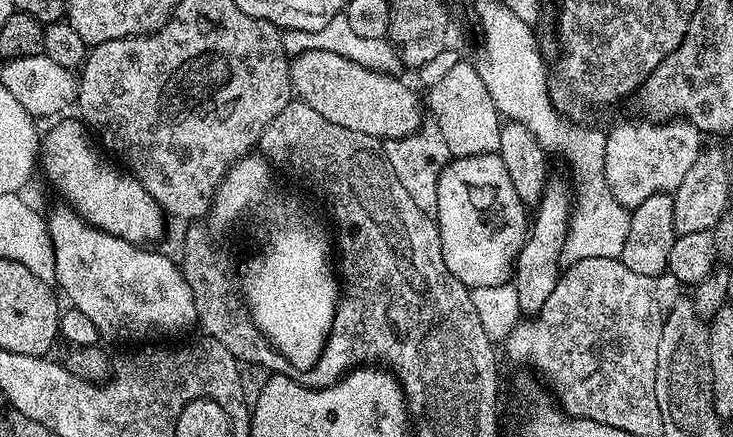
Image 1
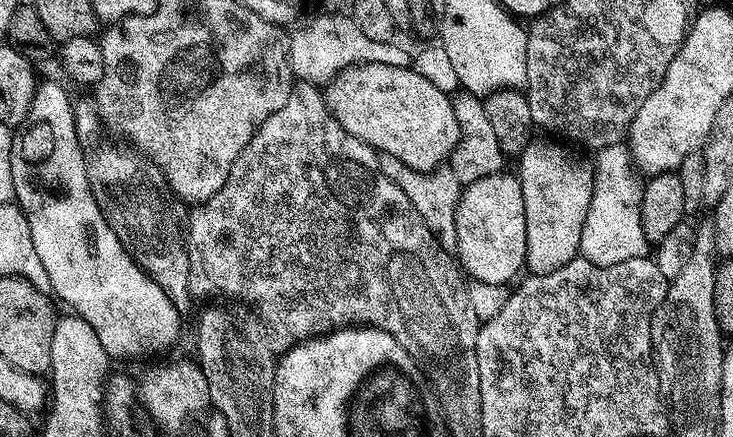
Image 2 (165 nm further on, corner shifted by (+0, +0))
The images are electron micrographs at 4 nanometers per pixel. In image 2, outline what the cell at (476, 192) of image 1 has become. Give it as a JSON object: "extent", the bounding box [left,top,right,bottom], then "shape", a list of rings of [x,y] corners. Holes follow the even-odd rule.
{"extent":[455,170,526,285],"shape":[[[505,170],[498,174],[490,174],[486,178],[478,178],[478,182],[467,185],[461,191],[460,202],[456,211],[458,238],[456,239],[455,253],[458,255],[461,269],[473,280],[511,285],[525,271],[526,206],[522,206],[520,177],[513,173],[511,176],[510,172]]]}

